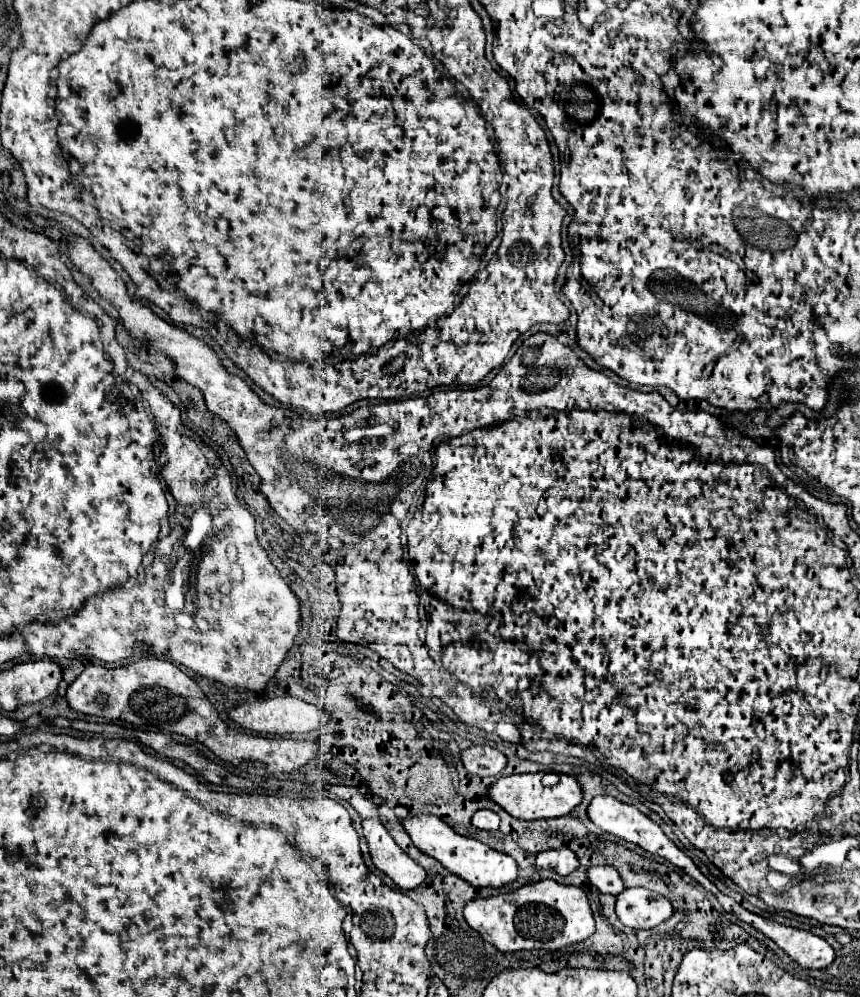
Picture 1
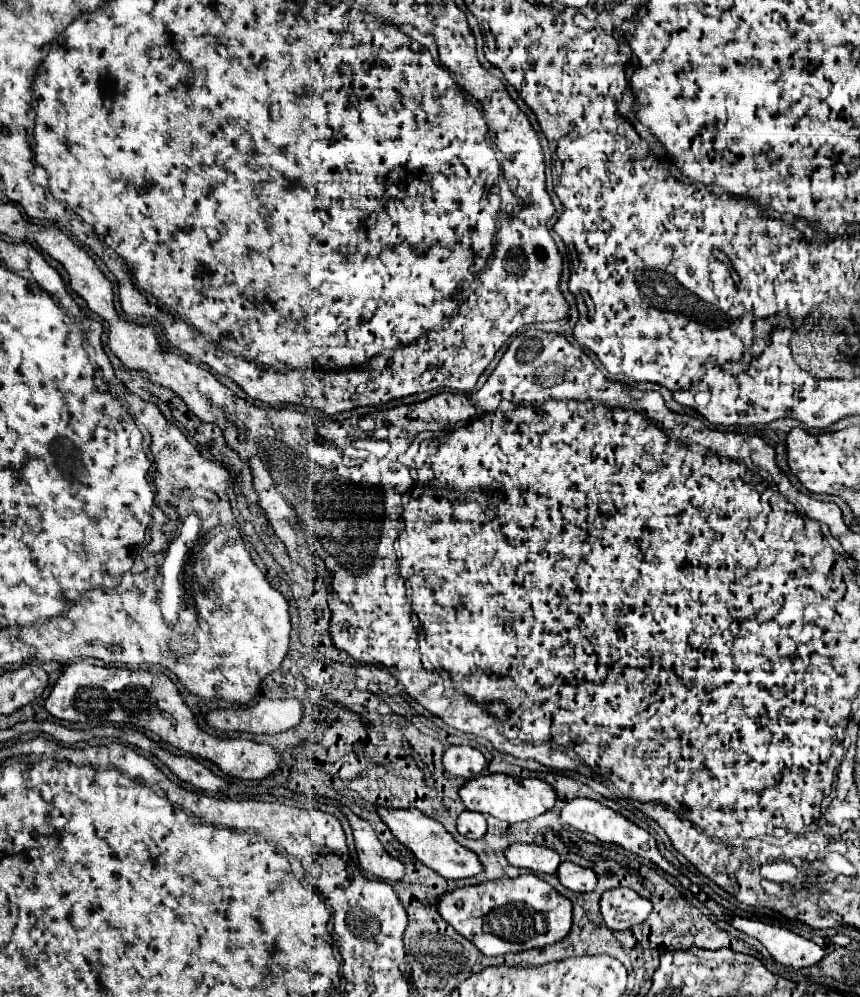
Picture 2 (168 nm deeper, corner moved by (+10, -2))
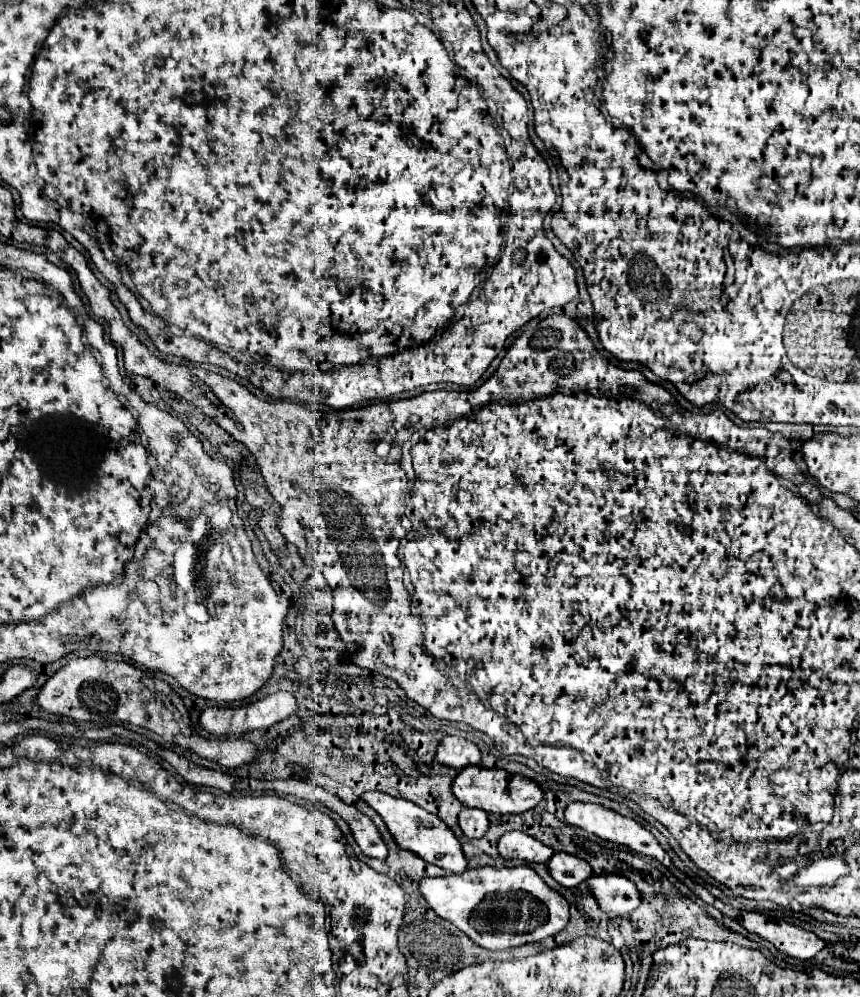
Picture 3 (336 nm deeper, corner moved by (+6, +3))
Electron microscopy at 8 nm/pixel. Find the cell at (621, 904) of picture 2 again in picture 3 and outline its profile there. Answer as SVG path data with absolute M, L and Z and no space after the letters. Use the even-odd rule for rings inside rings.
M620 874L592 876L592 880L588 880L588 886L602 912L608 916L626 918L642 904L642 896L634 882Z

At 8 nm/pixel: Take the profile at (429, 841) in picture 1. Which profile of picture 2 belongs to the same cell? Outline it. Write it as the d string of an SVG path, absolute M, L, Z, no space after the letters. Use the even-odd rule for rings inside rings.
M376 807L376 811L378 811L380 819L386 823L386 827L392 831L392 835L404 847L408 847L416 855L418 861L422 861L426 867L434 869L442 877L462 879L462 877L474 877L482 871L478 857L470 849L456 843L454 837L438 821L426 817L422 811L418 811L418 809L386 809L386 807Z

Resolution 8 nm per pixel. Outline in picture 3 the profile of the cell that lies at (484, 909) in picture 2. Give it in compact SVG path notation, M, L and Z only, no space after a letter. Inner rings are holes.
M486 866L462 872L460 876L424 878L420 882L420 892L440 918L452 922L472 942L486 950L506 950L540 942L558 934L570 918L568 900L550 888L530 866Z

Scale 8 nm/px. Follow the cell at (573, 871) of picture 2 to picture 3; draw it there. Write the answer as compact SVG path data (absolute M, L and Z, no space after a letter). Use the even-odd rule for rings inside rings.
M556 852L552 860L548 860L546 866L552 878L566 888L574 888L592 876L592 868L586 860L566 854L566 852Z

